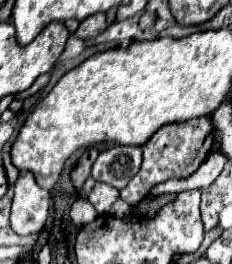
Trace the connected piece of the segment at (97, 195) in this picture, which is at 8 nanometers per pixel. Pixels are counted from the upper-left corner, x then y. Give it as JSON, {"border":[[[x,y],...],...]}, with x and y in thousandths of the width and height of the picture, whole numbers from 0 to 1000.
{"border":[[[414,693],[405,716],[379,739],[379,761],[405,777],[405,792],[431,814],[457,814],[457,807],[474,807],[474,784],[491,777],[491,761],[509,746],[517,746],[517,723],[509,716],[491,716],[474,701],[448,701],[448,693]]]}

